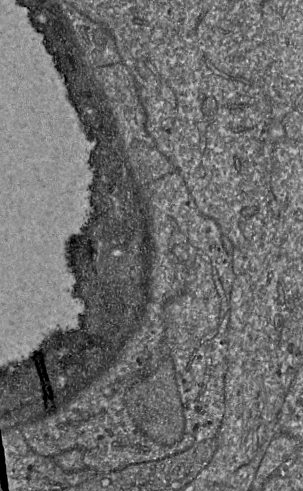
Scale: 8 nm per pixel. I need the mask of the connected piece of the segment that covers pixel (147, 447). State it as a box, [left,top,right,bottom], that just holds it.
[22,170,235,474]

